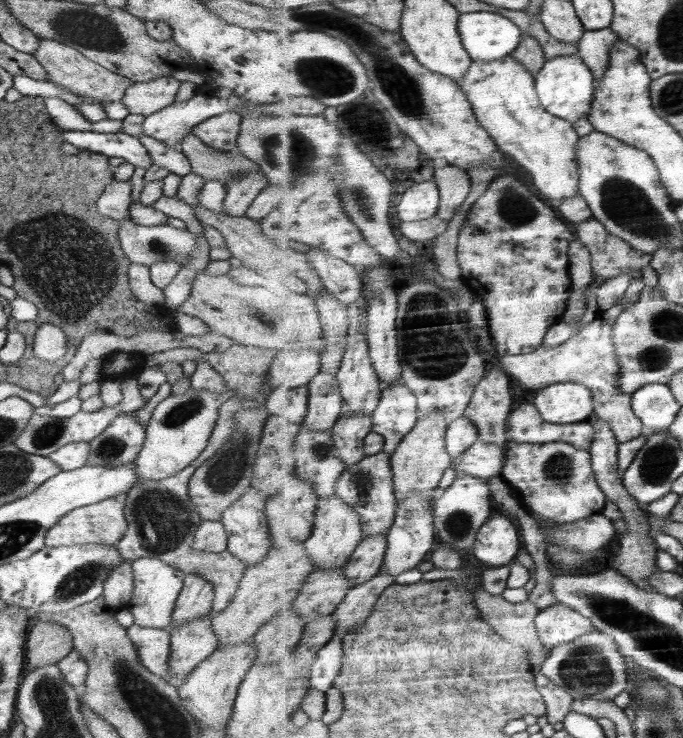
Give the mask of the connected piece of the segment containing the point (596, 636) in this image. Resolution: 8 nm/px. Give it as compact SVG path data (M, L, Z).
M601 630L550 650L549 658L542 666L544 675L578 700L586 698L616 700L622 692L627 692L629 689L629 664L626 662L626 657L620 653L620 645L614 638Z

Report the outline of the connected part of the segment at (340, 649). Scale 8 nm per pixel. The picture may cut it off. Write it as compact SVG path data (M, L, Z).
M336 634L314 660L311 681L313 689L328 693L336 687L336 680L342 675L346 658L343 640L343 636Z

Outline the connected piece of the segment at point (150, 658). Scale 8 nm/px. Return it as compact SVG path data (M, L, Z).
M132 624L127 628L127 635L136 646L138 657L144 667L156 676L160 676L170 686L180 688L187 678L172 675L170 669L170 632L160 628L144 628Z

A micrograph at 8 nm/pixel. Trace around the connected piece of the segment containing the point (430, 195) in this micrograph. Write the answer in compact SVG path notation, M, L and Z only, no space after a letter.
M432 179L428 182L412 185L404 194L397 206L402 222L428 220L438 215L441 204L441 191L438 182Z

